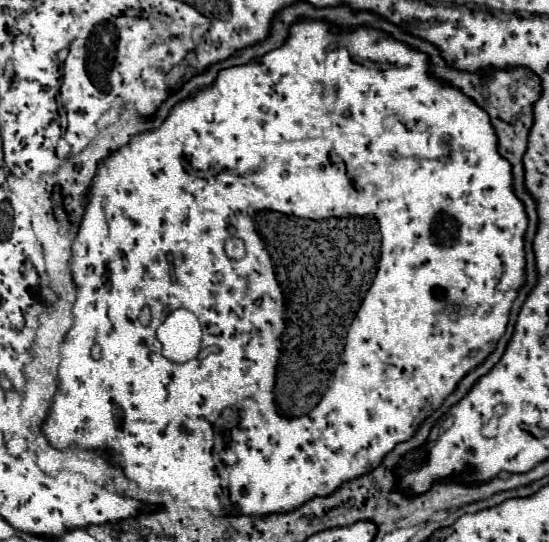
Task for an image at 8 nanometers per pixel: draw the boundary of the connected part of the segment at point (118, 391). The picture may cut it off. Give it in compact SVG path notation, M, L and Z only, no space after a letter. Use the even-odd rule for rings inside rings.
M298 19L296 23L290 25L288 37L286 41L278 47L268 51L262 59L254 59L246 65L238 65L238 67L228 67L222 69L218 73L218 77L214 79L214 83L210 87L204 87L200 91L196 91L194 95L182 99L180 103L176 103L170 109L170 115L166 117L166 121L152 131L144 131L138 133L130 139L128 145L112 151L106 159L98 161L98 169L96 175L92 179L92 185L88 189L88 203L86 203L86 211L78 229L78 235L72 243L72 257L70 257L70 273L72 273L72 281L76 285L76 301L72 307L72 315L74 315L74 325L72 329L66 333L66 337L60 343L60 353L62 353L62 361L58 365L58 389L56 395L52 399L50 411L42 423L42 433L46 435L48 443L54 449L68 449L68 447L78 447L84 451L96 451L102 457L106 457L108 461L112 461L114 465L118 465L124 475L134 481L142 491L158 491L158 493L170 493L176 501L180 501L186 507L192 509L208 509L212 515L254 515L254 517L264 517L264 515L272 515L272 513L290 513L294 509L298 509L300 505L304 505L306 501L314 499L314 497L328 497L332 495L340 485L344 485L346 481L352 481L360 475L366 475L368 471L376 469L382 459L402 441L408 441L414 437L414 433L420 429L420 425L444 403L444 399L456 389L456 385L462 381L462 377L466 377L474 367L482 365L486 361L486 357L496 349L498 339L504 335L506 325L508 325L508 317L510 317L510 309L512 309L512 301L518 297L520 287L526 283L526 251L524 251L524 233L528 229L528 215L526 215L526 207L524 203L514 195L512 189L512 165L508 159L504 159L498 153L498 137L496 131L490 123L490 115L478 107L474 103L474 99L470 99L468 95L464 95L460 89L456 89L450 83L444 83L442 79L436 79L430 75L430 57L414 47L408 47L402 41L392 39L388 33L372 29L372 27L354 27L350 31L330 31L330 23L328 21L314 21L314 19ZM290 213L336 213L336 215L326 215L322 219L306 219L300 217L296 219L296 215ZM236 237L244 241L246 247L246 257L232 261L226 251L224 251L224 243L226 239ZM150 307L152 311L152 323L150 325L142 325L138 321L138 313ZM176 309L188 309L192 311L200 325L202 325L202 347L208 345L216 345L220 347L218 355L208 355L206 359L192 359L186 363L174 363L170 359L166 359L162 355L162 349L158 349L158 339L156 339L156 329L162 323L162 319ZM92 345L100 345L100 359L90 357L90 349ZM232 409L238 415L238 423L232 429L222 429L224 435L224 447L220 451L220 455L214 455L214 421L216 417L226 411Z

